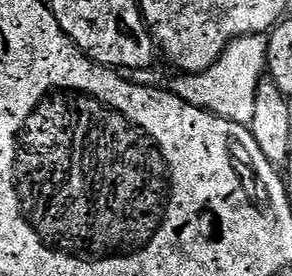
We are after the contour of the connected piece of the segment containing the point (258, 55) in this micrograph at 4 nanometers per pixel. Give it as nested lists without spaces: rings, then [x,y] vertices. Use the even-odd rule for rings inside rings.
[[[261,33],[238,37],[223,51],[220,59],[203,73],[174,75],[170,85],[168,84],[169,92],[184,99],[184,103],[192,103],[192,107],[208,111],[220,119],[228,119],[232,123],[249,127],[252,114],[256,112],[256,91],[264,85],[267,51],[268,40]]]

